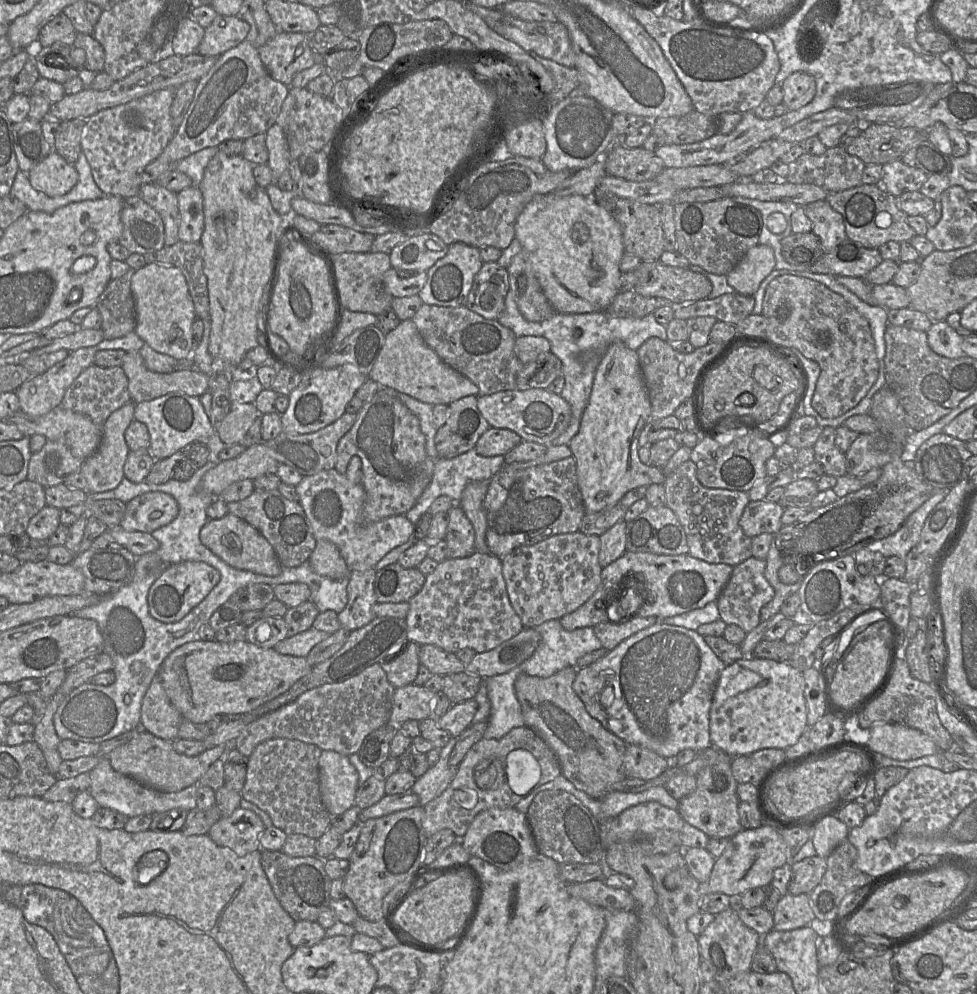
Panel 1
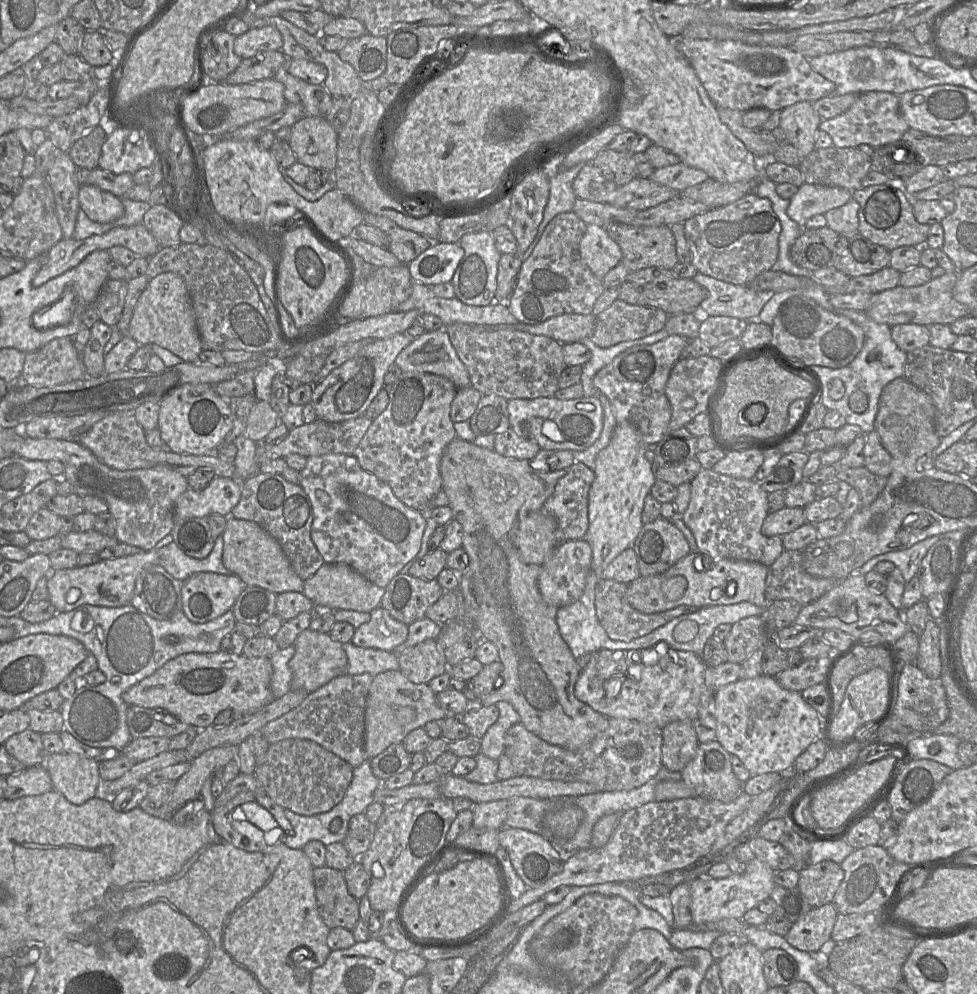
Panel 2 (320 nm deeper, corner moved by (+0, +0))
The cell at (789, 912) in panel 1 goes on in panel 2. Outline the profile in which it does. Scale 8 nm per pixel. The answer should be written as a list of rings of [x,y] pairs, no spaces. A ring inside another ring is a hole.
[[[832,903],[814,907],[794,922],[784,936],[790,945],[807,952],[826,949],[839,912]]]

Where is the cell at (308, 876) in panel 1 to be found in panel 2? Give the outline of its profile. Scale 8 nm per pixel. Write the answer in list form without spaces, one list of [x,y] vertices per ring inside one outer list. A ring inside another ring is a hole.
[[[327,866],[315,867],[313,870],[313,878],[317,907],[324,923],[330,929],[343,927],[352,931],[360,919],[359,905],[358,900],[348,891],[343,872]]]

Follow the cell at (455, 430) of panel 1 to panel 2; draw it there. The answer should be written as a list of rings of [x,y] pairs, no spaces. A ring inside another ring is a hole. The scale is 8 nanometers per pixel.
[[[496,394],[482,395],[469,424],[476,436],[496,435],[510,428],[508,400]]]

